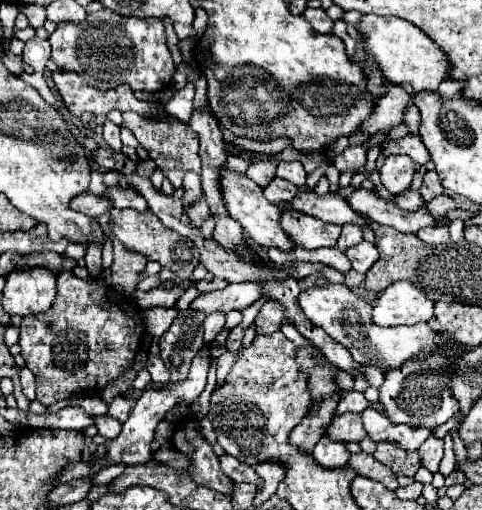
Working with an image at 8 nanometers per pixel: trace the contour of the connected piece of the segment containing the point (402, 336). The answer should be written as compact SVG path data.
M325 284L307 288L299 294L297 304L311 324L323 328L333 340L343 344L359 364L371 364L381 372L385 372L385 368L397 368L405 360L419 356L423 350L429 352L443 344L441 336L437 336L437 332L433 332L427 324L397 328L381 328L373 324L369 302L359 298L345 284Z

